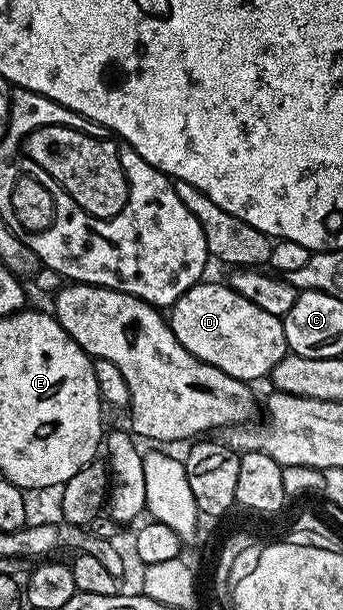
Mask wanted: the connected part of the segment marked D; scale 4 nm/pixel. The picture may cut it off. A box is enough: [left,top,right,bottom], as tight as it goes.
[167,282,290,381]

